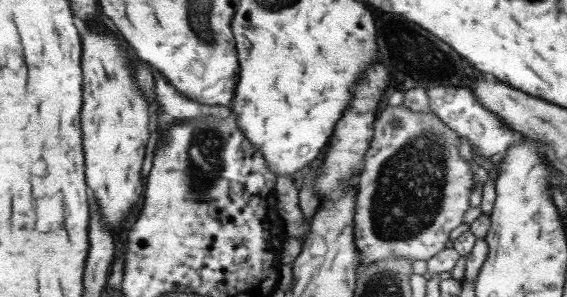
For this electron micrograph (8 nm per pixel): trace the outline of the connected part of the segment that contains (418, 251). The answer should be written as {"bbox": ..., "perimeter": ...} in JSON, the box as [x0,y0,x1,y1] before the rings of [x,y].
{"bbox":[355,102,476,265],"perimeter":[[[403,102],[401,105],[383,105],[380,108],[375,135],[367,151],[365,170],[359,176],[356,190],[355,227],[360,264],[370,265],[392,257],[427,261],[446,248],[452,230],[462,226],[466,212],[472,208],[470,196],[476,188],[474,168],[460,156],[460,140],[462,136],[450,125],[444,124],[436,114],[412,111]]]}

